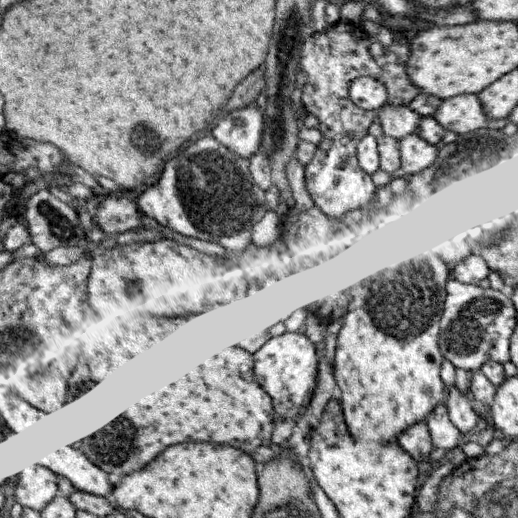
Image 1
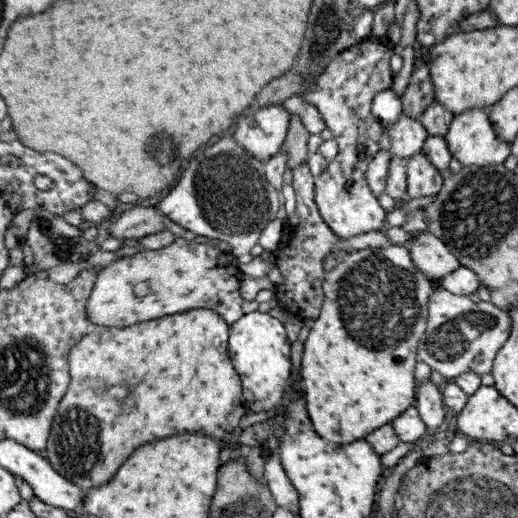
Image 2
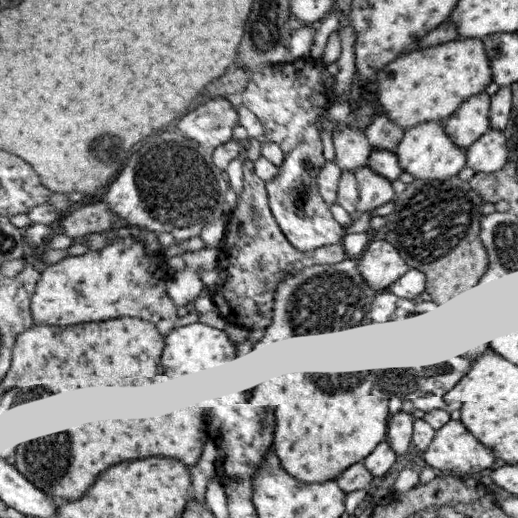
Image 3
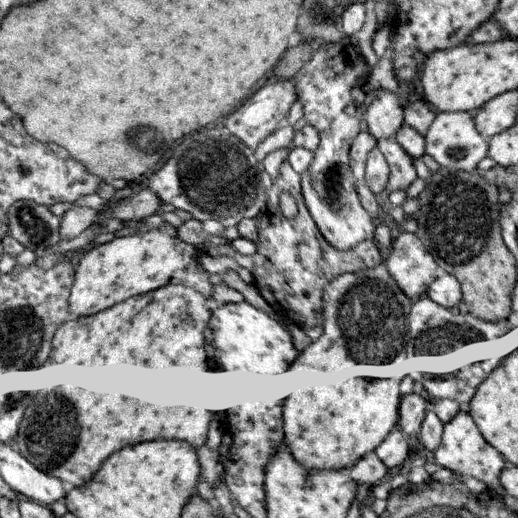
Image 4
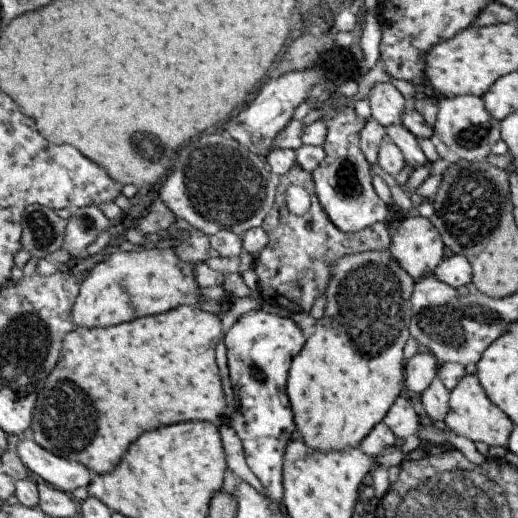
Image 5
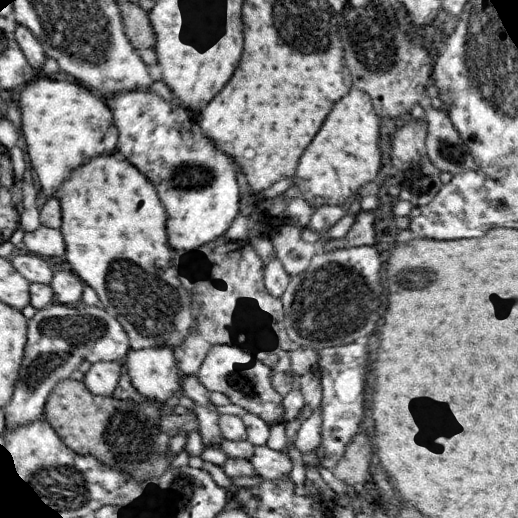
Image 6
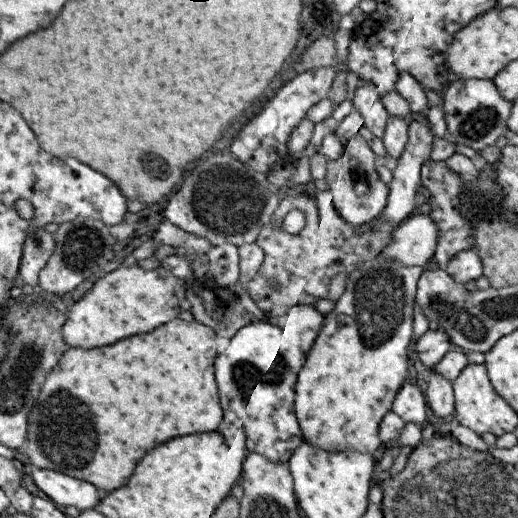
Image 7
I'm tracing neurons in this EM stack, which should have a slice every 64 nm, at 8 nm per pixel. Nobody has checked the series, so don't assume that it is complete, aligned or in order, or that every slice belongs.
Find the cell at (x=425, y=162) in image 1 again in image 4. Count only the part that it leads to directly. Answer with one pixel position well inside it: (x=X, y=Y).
(x=403, y=173)

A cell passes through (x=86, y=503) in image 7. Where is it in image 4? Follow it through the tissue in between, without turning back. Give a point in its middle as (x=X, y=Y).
(x=24, y=477)

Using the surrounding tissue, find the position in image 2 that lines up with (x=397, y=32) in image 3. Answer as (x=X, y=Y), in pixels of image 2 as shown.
(x=451, y=12)

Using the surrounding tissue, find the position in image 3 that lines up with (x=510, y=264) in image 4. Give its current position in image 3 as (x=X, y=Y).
(x=483, y=260)

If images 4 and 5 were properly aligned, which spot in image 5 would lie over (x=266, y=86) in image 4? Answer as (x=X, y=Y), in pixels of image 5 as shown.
(x=260, y=89)

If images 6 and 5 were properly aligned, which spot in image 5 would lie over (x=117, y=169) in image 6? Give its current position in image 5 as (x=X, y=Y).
(x=305, y=429)

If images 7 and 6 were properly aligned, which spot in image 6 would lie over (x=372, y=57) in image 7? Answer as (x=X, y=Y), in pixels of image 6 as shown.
(x=305, y=499)

